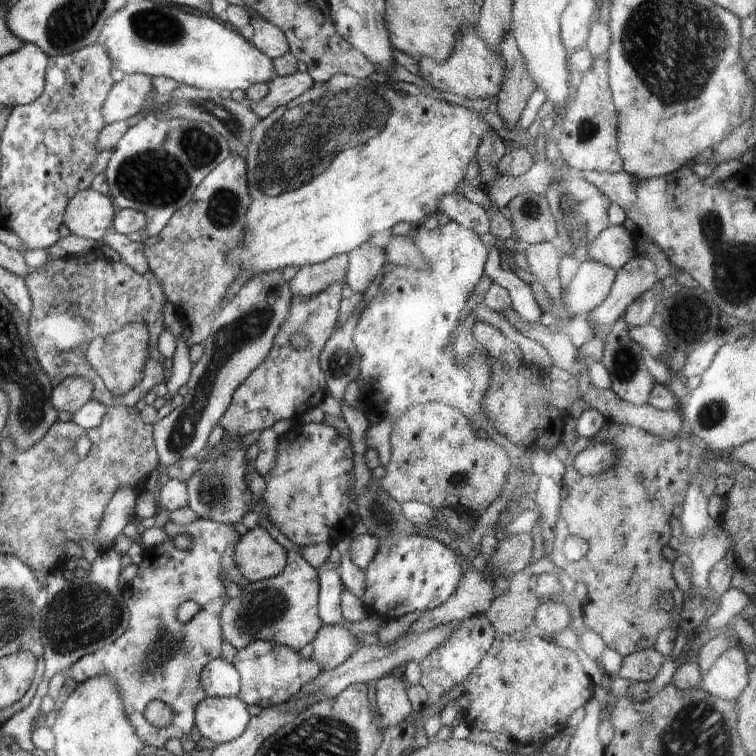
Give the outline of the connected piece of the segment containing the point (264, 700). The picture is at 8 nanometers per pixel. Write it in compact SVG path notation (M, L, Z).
M262 639L252 641L244 648L238 649L231 663L238 671L241 682L238 698L247 706L258 705L261 709L286 704L288 700L294 698L299 693L304 684L312 681L323 670L322 665L316 663L312 657L301 658L299 652L292 650L290 647Z

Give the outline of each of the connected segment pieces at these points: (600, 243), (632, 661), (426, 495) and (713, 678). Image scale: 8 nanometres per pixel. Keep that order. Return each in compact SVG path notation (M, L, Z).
M623 224L606 227L592 243L587 254L592 260L603 262L615 271L619 271L635 255L634 234Z
M656 648L633 652L623 657L618 677L631 682L650 682L660 672L664 660Z
M440 401L411 404L393 422L390 442L393 452L385 466L386 476L375 480L375 485L400 504L406 501L420 501L437 512L442 507L449 507L456 511L456 504L458 504L460 508L464 508L464 511L484 514L486 508L504 489L511 467L511 460L506 450L494 443L488 433L477 432L472 422L458 407L454 408Z
M733 644L701 675L702 689L715 697L736 701L749 683L745 649Z

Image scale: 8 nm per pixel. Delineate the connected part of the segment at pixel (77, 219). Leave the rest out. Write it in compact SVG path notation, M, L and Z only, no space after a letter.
M92 188L77 192L68 201L63 223L71 234L100 242L113 226L116 210L112 201Z

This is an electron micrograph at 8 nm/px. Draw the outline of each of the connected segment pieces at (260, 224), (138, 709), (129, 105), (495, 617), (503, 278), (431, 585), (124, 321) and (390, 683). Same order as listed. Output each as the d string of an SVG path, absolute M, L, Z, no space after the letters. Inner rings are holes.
M335 74L321 86L314 85L287 105L276 109L253 128L248 145L247 179L251 203L247 210L247 232L245 244L231 253L231 259L238 259L242 269L253 272L253 276L262 271L280 271L288 266L313 265L324 262L339 254L349 254L355 248L368 243L370 239L392 228L398 222L410 222L414 227L425 218L438 214L439 202L446 195L456 192L462 186L468 164L477 156L477 148L483 136L491 130L489 122L473 109L439 101L422 92L398 86L390 80L371 77L359 79L347 74Z
M198 517L186 526L168 521L162 530L170 539L166 539L160 546L145 549L143 559L138 565L137 575L132 580L126 581L126 586L122 589L122 598L130 611L129 627L114 642L105 644L96 652L85 654L71 666L70 670L70 675L78 684L89 678L108 675L115 682L117 691L123 698L126 716L136 734L146 745L156 748L163 747L170 738L191 739L195 734L195 708L207 697L200 684L201 672L210 660L220 657L224 642L221 612L222 606L230 600L226 595L226 583L237 583L243 576L234 560L235 548L241 537L234 529L234 525ZM182 534L192 537L192 547L188 550L181 550L174 545L173 538ZM186 600L194 600L200 606L200 610L188 622L180 622L176 617L176 610ZM152 700L161 700L174 711L173 722L167 728L157 728L144 718L144 709Z
M130 73L115 82L108 98L102 105L102 116L108 123L139 115L150 105L150 95L154 92L152 77L144 73Z
M523 589L518 593L508 593L496 597L486 616L498 634L514 634L530 626L535 612L540 606L535 592Z
M490 249L485 262L485 273L492 283L502 285L510 295L511 308L525 323L540 323L540 306L532 296L531 286L514 271L504 270L500 265L506 256L504 249Z
M428 535L379 539L381 545L365 568L365 608L386 620L400 618L414 610L440 606L454 594L463 575L460 556L443 542Z
M95 246L85 255L52 259L46 266L33 269L24 280L32 303L28 318L29 339L52 388L68 377L88 379L93 386L92 399L105 406L120 402L134 407L154 386L166 381L162 363L165 358L158 348L158 339L165 329L163 310L167 297L150 270L146 274L138 274L124 261L112 260L99 246ZM136 321L143 323L150 332L144 378L122 397L115 397L90 366L86 349L96 337L106 337Z
M390 674L376 682L377 711L385 724L400 724L414 712L404 679L403 675Z

